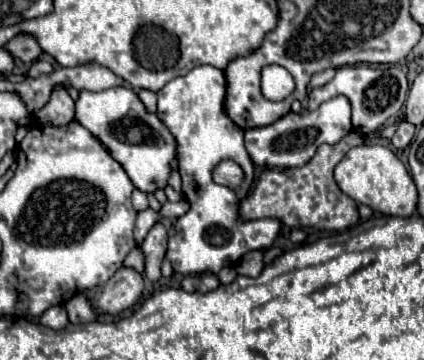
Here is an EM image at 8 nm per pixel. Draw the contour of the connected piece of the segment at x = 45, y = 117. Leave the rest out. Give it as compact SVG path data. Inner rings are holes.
M55 88L47 106L35 114L43 126L65 126L75 120L75 102L67 90Z

